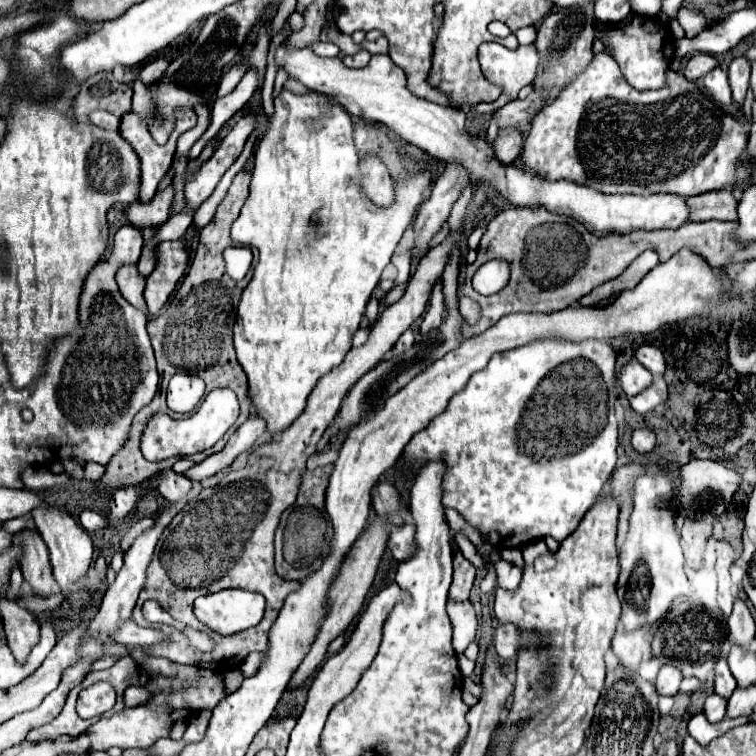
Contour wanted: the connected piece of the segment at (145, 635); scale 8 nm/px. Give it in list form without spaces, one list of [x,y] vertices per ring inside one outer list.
[[[129,619],[129,623],[125,623],[125,627],[121,627],[121,631],[117,631],[117,635],[113,635],[113,639],[121,645],[157,645],[167,641],[169,637],[159,631],[159,629],[143,629],[139,627],[133,619]]]

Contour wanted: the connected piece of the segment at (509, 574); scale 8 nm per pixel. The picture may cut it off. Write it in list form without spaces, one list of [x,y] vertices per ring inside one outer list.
[[[501,559],[499,563],[495,563],[495,569],[497,569],[497,581],[499,581],[501,589],[515,591],[519,587],[519,583],[521,583],[521,571],[515,565],[511,565],[511,563],[507,563],[507,561]]]

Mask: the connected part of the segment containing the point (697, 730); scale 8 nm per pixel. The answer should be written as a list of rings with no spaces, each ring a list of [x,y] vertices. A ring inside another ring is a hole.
[[[699,711],[699,713],[695,713],[689,719],[689,735],[693,739],[697,739],[697,743],[701,743],[701,745],[709,745],[715,737],[721,737],[725,731],[729,731],[735,725],[741,725],[745,721],[747,719],[741,717],[741,719],[723,719],[719,723],[709,723],[707,717],[705,717],[705,713]]]

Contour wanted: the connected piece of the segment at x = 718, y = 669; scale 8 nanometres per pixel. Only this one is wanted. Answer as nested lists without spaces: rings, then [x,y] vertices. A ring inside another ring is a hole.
[[[719,659],[715,665],[715,693],[729,697],[735,691],[735,687],[737,687],[737,681],[729,671],[727,659]]]

